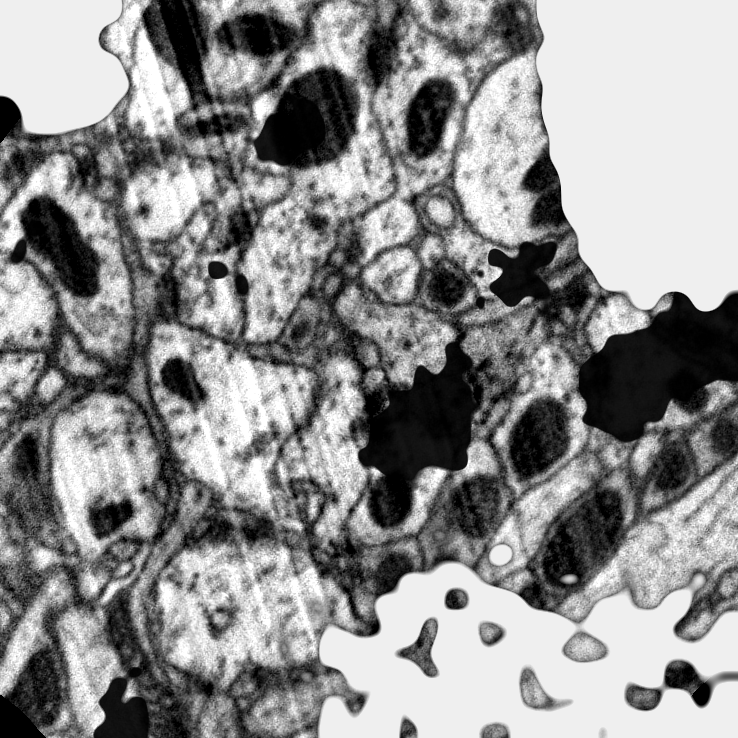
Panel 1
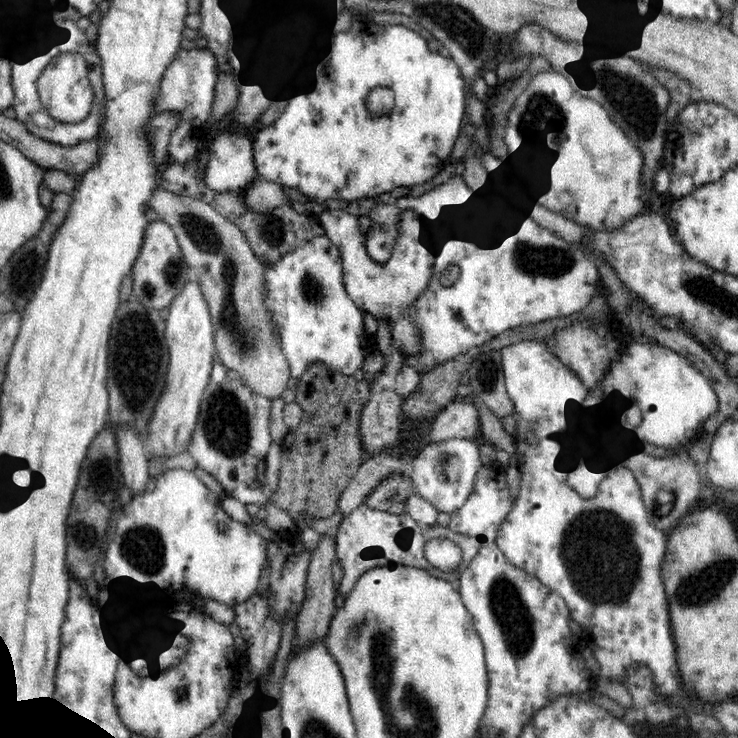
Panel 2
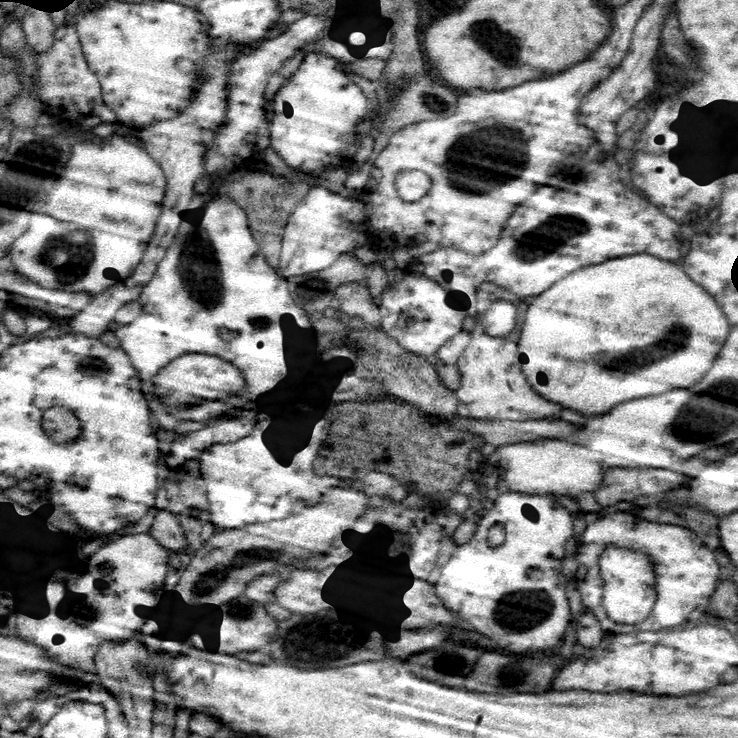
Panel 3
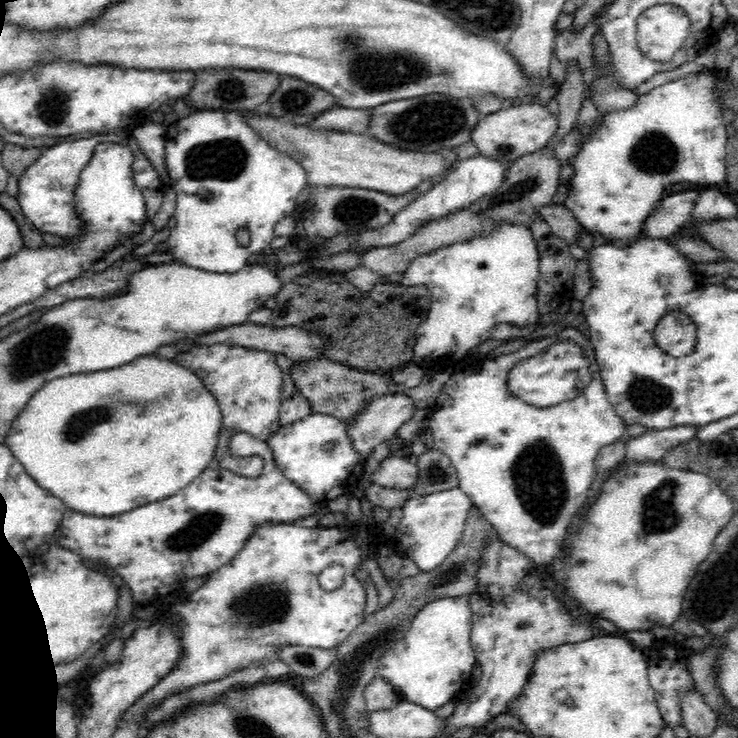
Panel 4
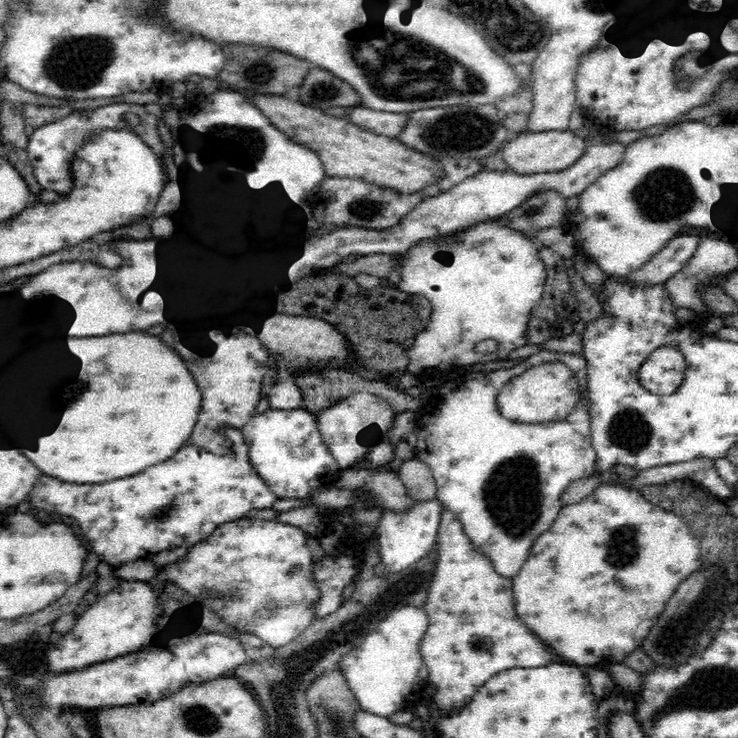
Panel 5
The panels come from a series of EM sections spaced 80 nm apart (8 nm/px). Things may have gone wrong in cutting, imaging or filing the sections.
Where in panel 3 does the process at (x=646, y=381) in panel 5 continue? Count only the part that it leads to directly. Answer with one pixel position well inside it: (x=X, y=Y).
(x=62, y=426)

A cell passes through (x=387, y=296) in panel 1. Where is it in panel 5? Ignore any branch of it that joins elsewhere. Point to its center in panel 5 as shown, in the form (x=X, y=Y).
(x=286, y=447)

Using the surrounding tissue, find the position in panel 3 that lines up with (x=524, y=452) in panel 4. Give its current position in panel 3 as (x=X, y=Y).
(x=218, y=311)

